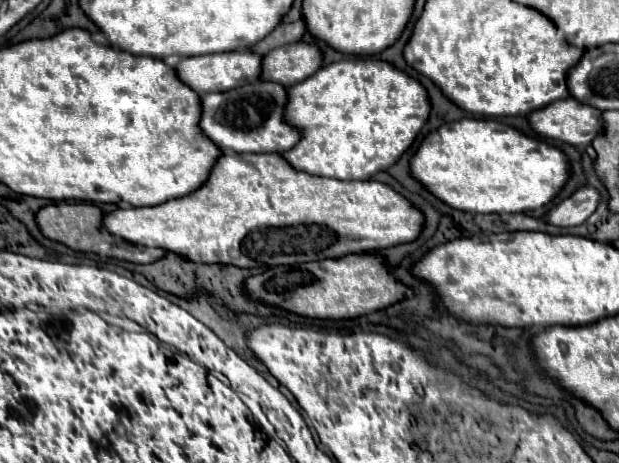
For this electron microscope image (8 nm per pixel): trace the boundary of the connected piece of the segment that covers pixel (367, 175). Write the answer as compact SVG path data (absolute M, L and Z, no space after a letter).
M351 57L351 59L341 59L337 63L331 63L331 65L323 65L313 77L305 79L303 83L297 83L295 87L291 87L289 91L289 103L287 103L287 121L291 125L297 125L299 131L303 133L301 135L301 141L285 153L285 159L289 163L293 163L293 167L301 169L301 171L307 171L311 175L319 175L319 177L337 177L337 179L345 179L345 181L351 181L351 179L371 179L377 171L381 169L389 169L391 165L395 165L399 161L399 157L413 145L413 141L417 139L417 135L421 133L421 129L425 127L425 123L429 121L429 115L431 115L431 101L429 101L429 95L425 91L425 87L409 77L405 71L393 67L391 63L383 61L383 59L371 59L371 57Z

